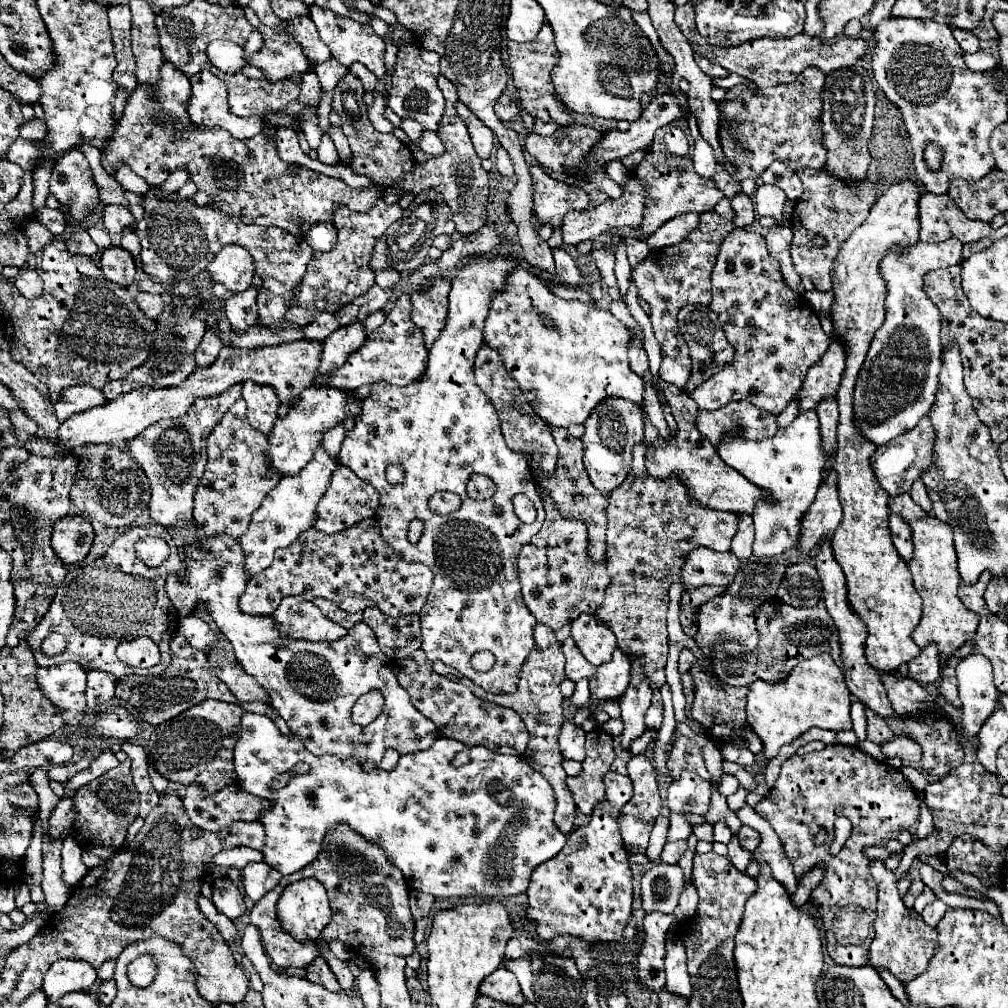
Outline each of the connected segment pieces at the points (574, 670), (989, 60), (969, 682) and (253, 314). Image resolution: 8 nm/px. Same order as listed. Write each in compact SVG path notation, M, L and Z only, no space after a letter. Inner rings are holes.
M567 637L561 643L561 651L565 655L565 675L567 675L567 679L579 681L579 679L591 679L595 675L597 667L593 667L585 661L585 657L577 649L577 645L573 645L571 637Z
M977 51L973 55L967 53L965 63L969 63L969 67L973 67L973 71L991 71L997 67L997 59L985 51Z
M969 655L957 665L959 697L961 697L961 733L975 737L987 717L999 709L999 691L993 683L993 669L987 657Z
M255 273L251 285L245 291L241 291L237 295L231 295L225 301L225 315L231 321L233 331L245 333L245 329L249 325L257 323L257 305L255 305L255 299L257 299L259 289L261 289L261 277Z

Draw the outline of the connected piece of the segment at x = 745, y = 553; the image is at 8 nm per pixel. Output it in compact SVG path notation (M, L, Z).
M737 515L739 529L731 541L731 553L737 555L739 561L747 561L751 557L751 543L753 543L753 523L749 515Z

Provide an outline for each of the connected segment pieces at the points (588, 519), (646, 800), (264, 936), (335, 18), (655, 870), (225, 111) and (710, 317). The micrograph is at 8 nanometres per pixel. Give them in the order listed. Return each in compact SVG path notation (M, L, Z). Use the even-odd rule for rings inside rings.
M551 429L555 443L559 447L559 459L557 459L557 473L549 479L541 477L539 485L545 485L549 489L549 495L553 497L557 509L561 513L565 513L567 517L581 517L581 521L585 521L587 529L589 529L589 555L593 557L593 561L601 561L605 557L605 531L607 531L607 497L593 489L593 483L589 481L585 467L583 467L583 445L581 439L569 435L567 429Z
M637 755L637 757L631 757L629 763L627 763L627 771L629 771L629 777L633 781L633 797L621 807L621 813L619 813L619 831L621 831L621 837L623 837L623 845L629 853L645 853L647 849L647 841L649 841L649 833L653 829L653 823L661 811L661 797L659 797L659 789L657 789L657 771L651 763L651 759L647 755Z
M249 913L249 921L259 929L265 953L279 967L307 967L317 957L315 943L293 941L281 925L277 925L277 913Z
M311 5L309 15L313 19L313 23L317 25L317 31L323 39L323 43L331 49L331 55L345 67L349 67L353 61L361 61L363 65L367 65L369 71L373 71L377 75L377 79L381 79L385 75L385 63L383 63L383 55L385 55L385 41L371 29L371 25L359 25L357 21L351 19L343 19L339 15L335 15L329 9L321 9L317 5Z
M669 863L653 865L641 879L643 909L647 913L651 911L673 913L687 881L689 879L683 875L679 865Z
M203 69L201 73L193 75L189 81L191 81L191 97L189 97L187 115L189 115L189 121L195 127L221 127L221 129L229 131L239 141L250 139L261 132L264 124L262 117L241 119L241 117L229 113L229 107L227 107L227 89L225 89L225 83L217 75L213 75L211 71Z
M687 305L685 309L681 309L681 313L679 313L679 327L681 327L681 333L683 333L689 349L691 349L693 369L691 369L691 377L689 377L687 385L683 387L685 393L691 393L703 381L707 381L709 377L719 373L725 365L731 365L735 349L729 345L723 329L721 329L721 325L717 321L717 315L709 307L705 307L705 305Z

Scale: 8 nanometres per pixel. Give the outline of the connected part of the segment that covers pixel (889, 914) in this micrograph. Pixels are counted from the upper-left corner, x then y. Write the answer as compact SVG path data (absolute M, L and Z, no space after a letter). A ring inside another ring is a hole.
M873 861L871 869L873 869L873 877L879 885L879 907L877 907L877 919L873 923L875 937L869 945L869 965L873 969L883 967L883 969L891 971L901 983L907 983L927 969L929 957L933 957L933 953L937 949L937 931L933 927L929 927L921 919L919 913L915 913L913 909L907 909L903 905L903 901L899 899L899 893L897 893L895 873L887 871L883 861Z

